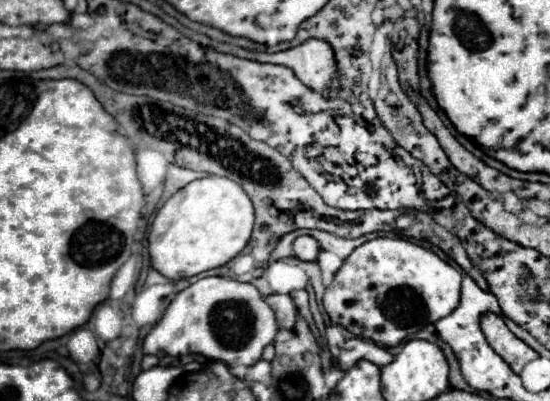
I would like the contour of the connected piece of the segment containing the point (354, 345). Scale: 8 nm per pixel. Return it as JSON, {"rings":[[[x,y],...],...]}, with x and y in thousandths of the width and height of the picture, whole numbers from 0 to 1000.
{"rings":[[[660,845],[627,850],[627,860],[620,870],[620,885],[616,885],[616,915],[624,925],[631,925],[653,895],[667,895],[667,900],[689,910],[689,915],[700,915],[704,905],[715,900],[715,885],[704,870],[696,870],[696,865],[689,865],[689,860],[675,855],[675,850],[660,850]]]}

